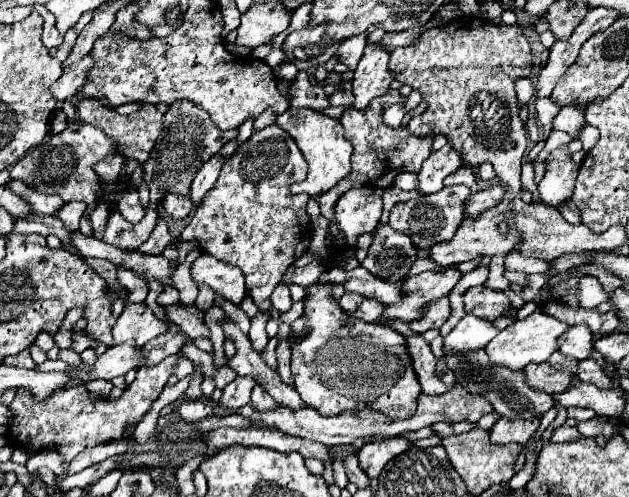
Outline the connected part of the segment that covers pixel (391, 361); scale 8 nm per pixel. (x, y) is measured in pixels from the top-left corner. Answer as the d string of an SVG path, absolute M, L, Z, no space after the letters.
M312 284L308 286L308 296L304 298L304 318L308 320L310 332L306 338L300 338L292 346L292 376L296 382L296 390L300 398L318 410L318 414L332 416L340 414L344 410L364 410L372 408L376 412L386 414L390 420L400 420L400 418L410 418L416 412L416 398L420 396L420 384L416 382L416 372L412 370L412 360L408 358L408 348L406 348L406 338L396 332L392 326L384 324L366 324L362 320L356 320L354 326L340 326L338 328L338 316L344 312L336 304L336 300L330 298L332 286L324 284Z

